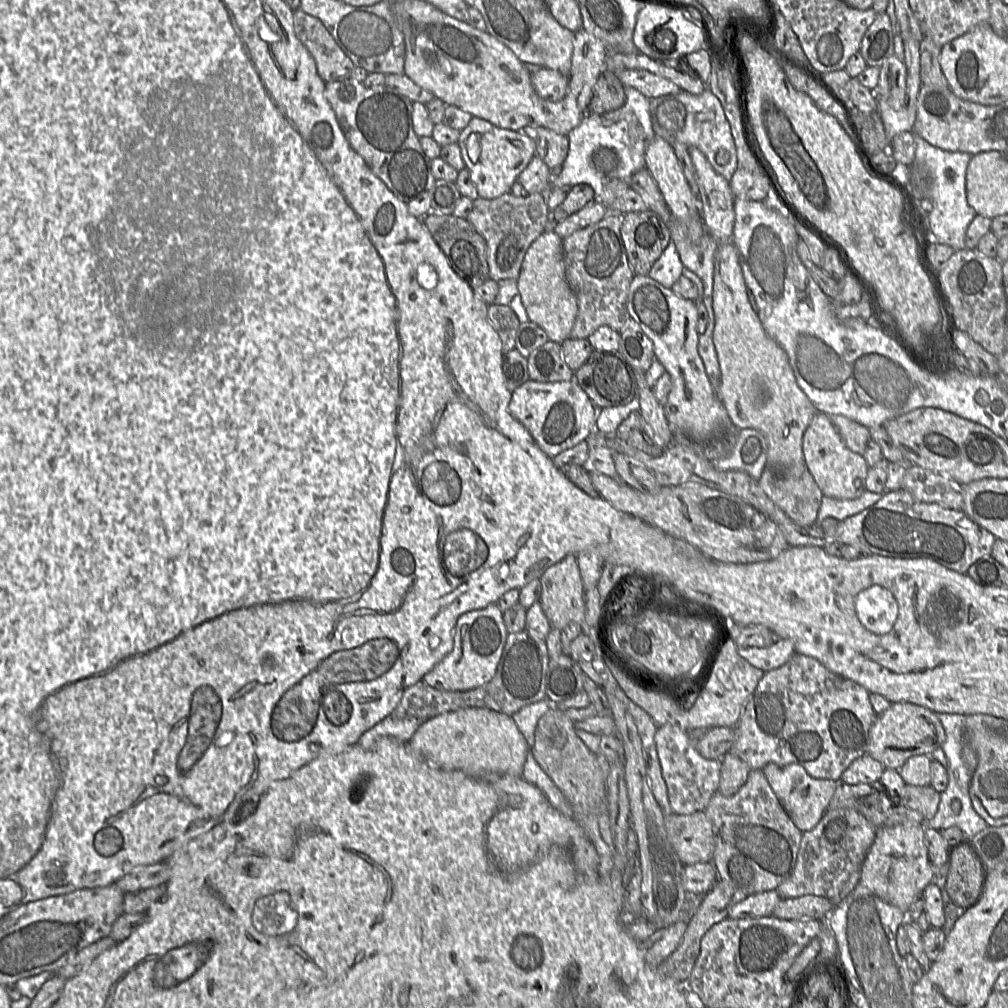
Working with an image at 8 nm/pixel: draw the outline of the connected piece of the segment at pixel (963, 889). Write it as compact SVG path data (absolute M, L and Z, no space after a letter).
M968 840L951 847L947 864L946 892L955 905L968 909L981 896L985 867Z

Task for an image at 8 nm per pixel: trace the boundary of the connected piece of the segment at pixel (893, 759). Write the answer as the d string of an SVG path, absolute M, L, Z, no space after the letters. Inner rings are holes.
M910 702L891 703L873 723L867 742L867 754L879 761L885 769L899 769L909 758L917 755L931 755L941 747L946 739L942 723L936 713L930 709Z

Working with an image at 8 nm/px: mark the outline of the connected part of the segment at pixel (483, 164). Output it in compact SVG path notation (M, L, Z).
M476 117L461 130L457 144L479 197L485 199L497 198L510 192L519 174L536 155L535 142L521 131L499 128Z

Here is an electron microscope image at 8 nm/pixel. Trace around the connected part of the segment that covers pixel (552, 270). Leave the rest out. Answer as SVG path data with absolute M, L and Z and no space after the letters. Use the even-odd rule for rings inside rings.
M544 231L528 248L517 280L529 320L544 329L549 340L559 344L570 337L578 312L576 295L565 279L562 241L554 231Z

